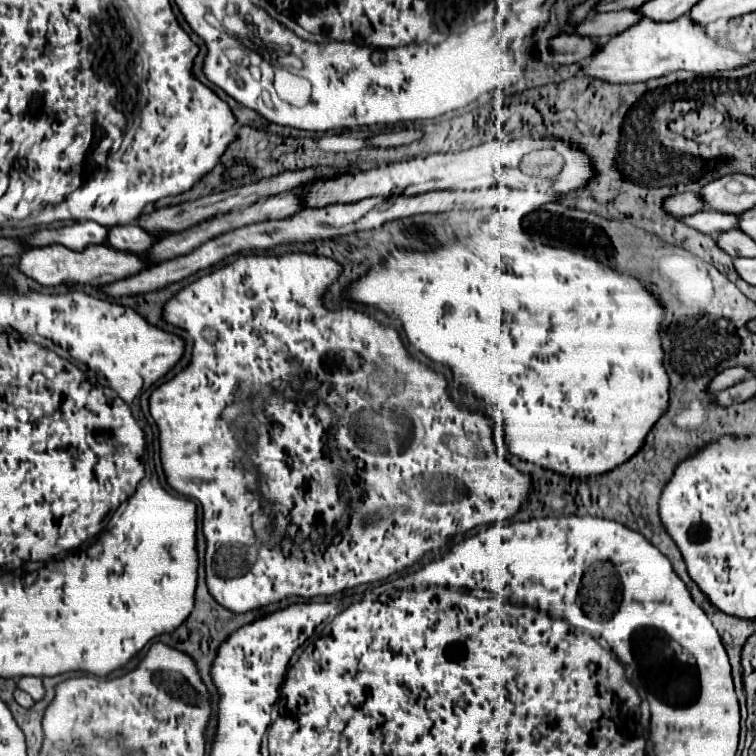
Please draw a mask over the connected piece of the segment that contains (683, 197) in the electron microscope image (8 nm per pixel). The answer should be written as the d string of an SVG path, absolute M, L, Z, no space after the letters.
M682 192L682 194L674 194L674 196L664 198L664 208L672 216L690 216L696 210L704 208L704 202L694 192Z

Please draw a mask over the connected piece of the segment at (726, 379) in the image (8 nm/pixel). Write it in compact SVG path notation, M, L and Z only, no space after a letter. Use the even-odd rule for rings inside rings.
M728 368L720 374L716 374L716 378L712 378L712 382L708 384L708 392L716 394L720 390L726 390L726 388L738 384L740 380L744 380L746 376L750 376L750 372L746 368Z

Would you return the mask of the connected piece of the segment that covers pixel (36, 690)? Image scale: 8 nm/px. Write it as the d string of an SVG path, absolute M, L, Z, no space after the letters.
M32 676L18 678L18 688L26 690L34 700L40 700L44 696L44 686L42 686L40 678L32 678Z

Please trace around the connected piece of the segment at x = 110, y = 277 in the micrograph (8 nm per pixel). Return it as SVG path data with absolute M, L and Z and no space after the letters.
M50 244L50 246L26 250L18 260L18 270L42 286L58 286L58 284L100 286L100 284L110 284L110 282L128 278L128 276L144 270L146 266L148 266L148 262L142 256L130 254L130 252L120 252L120 250L114 250L114 248L104 246L104 244L86 246L80 252L70 250L66 246L60 246L60 244Z

